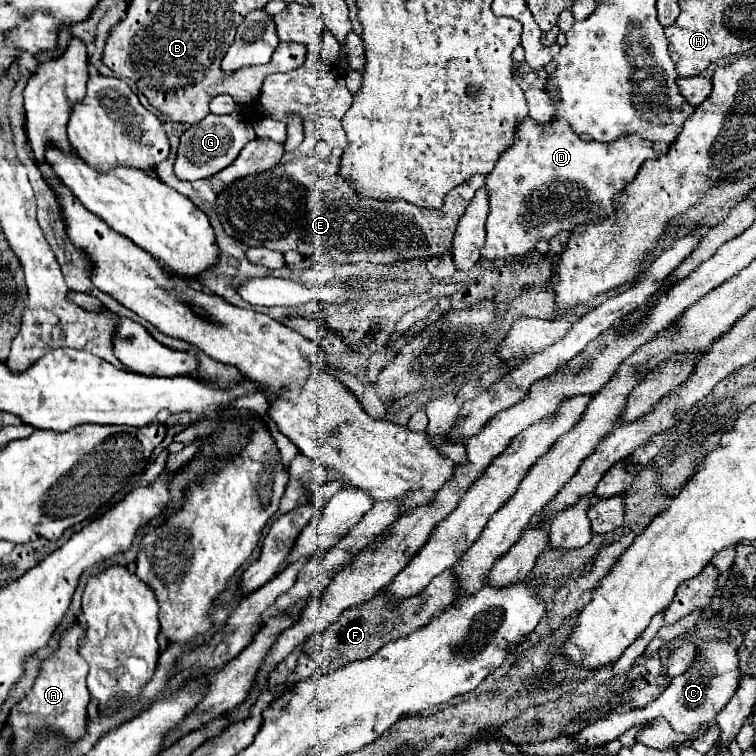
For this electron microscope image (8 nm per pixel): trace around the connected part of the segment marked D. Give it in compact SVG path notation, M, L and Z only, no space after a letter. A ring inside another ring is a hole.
M526 117L524 121L518 121L512 145L498 157L494 171L486 175L484 189L488 191L490 213L486 217L486 243L482 247L482 255L488 259L524 255L532 251L540 239L550 239L560 231L574 231L576 225L604 217L612 209L612 197L632 181L640 165L648 159L648 153L654 153L652 143L638 135L598 143L582 141L566 119L536 123L534 119Z

